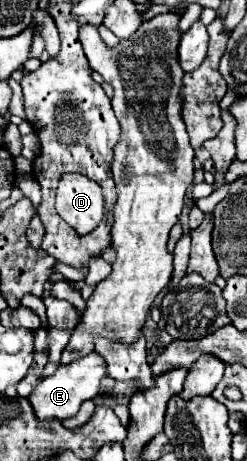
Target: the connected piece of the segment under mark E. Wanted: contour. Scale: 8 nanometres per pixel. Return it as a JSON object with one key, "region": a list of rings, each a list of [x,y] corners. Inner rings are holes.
{"region":[[[92,352],[88,356],[84,356],[82,360],[76,360],[68,366],[58,366],[58,370],[48,376],[42,378],[40,384],[34,388],[34,392],[28,396],[30,406],[34,406],[34,414],[46,422],[46,420],[66,420],[76,416],[78,408],[82,402],[92,400],[98,394],[98,386],[102,376],[106,374],[106,362],[98,352]]]}

